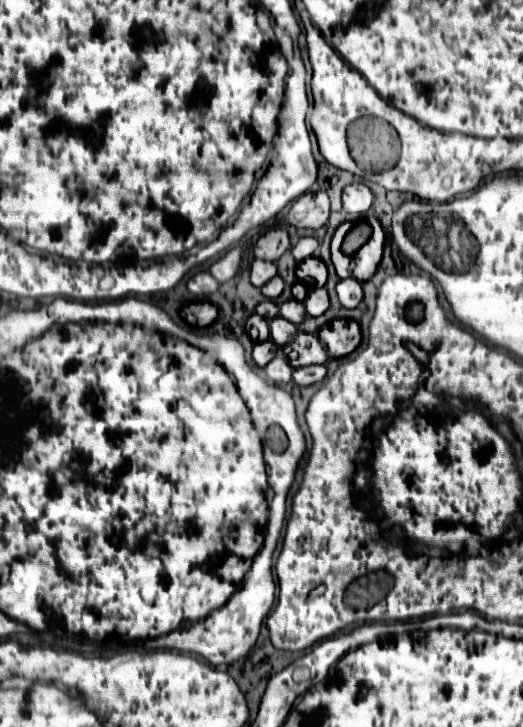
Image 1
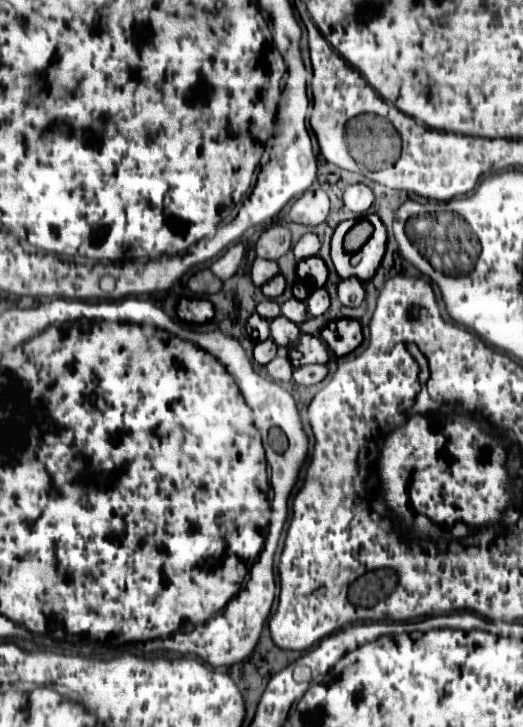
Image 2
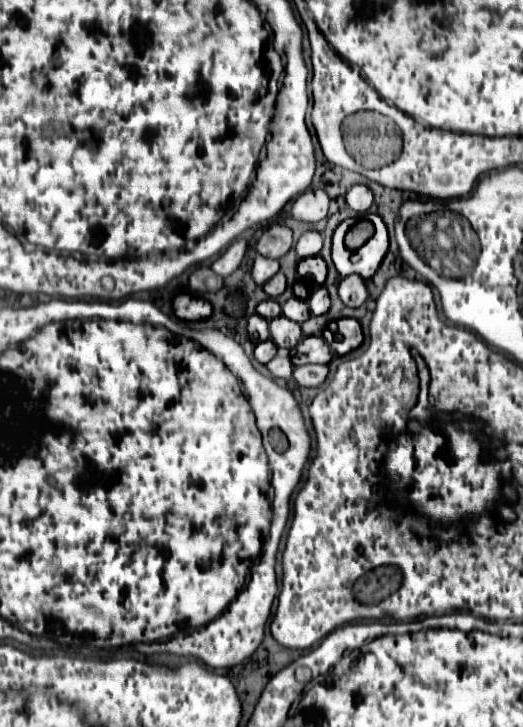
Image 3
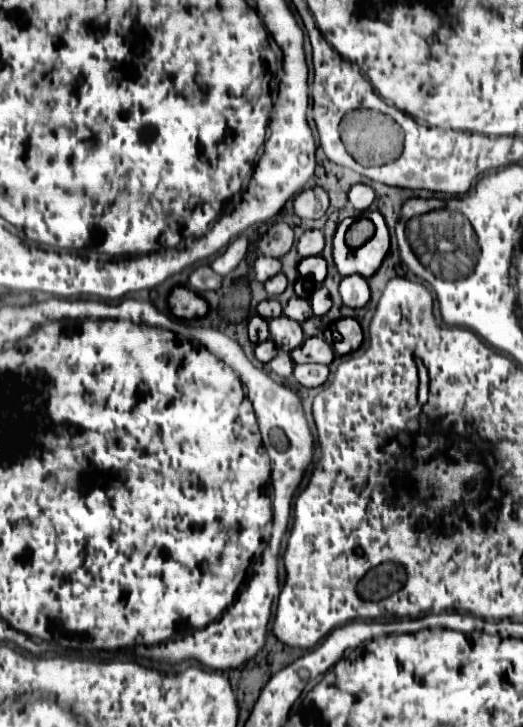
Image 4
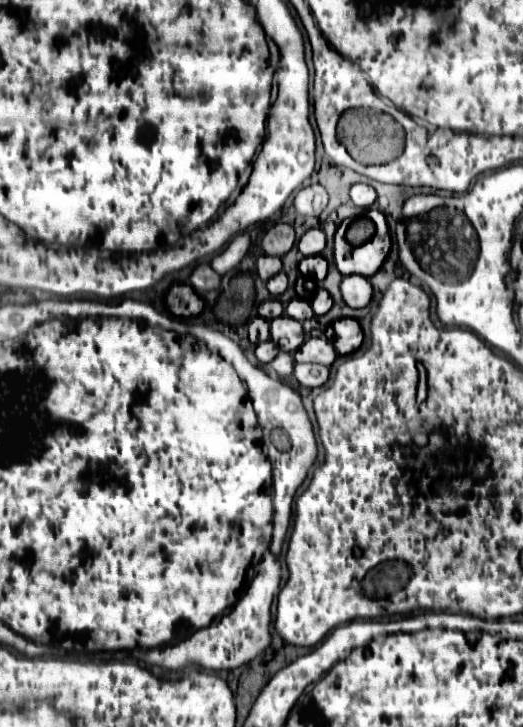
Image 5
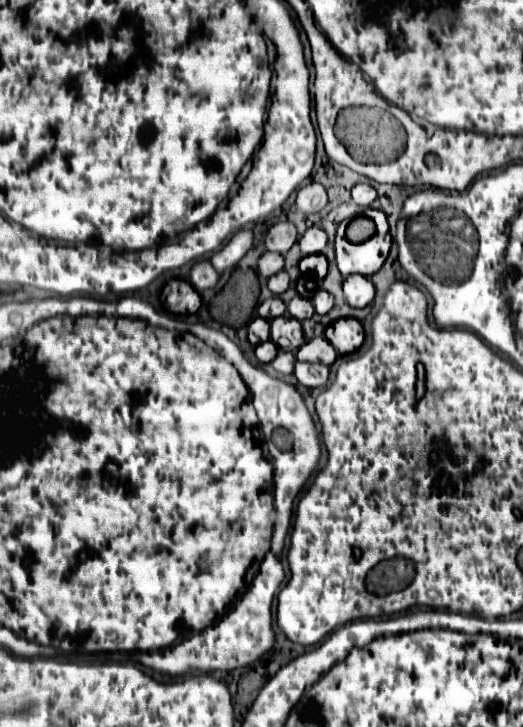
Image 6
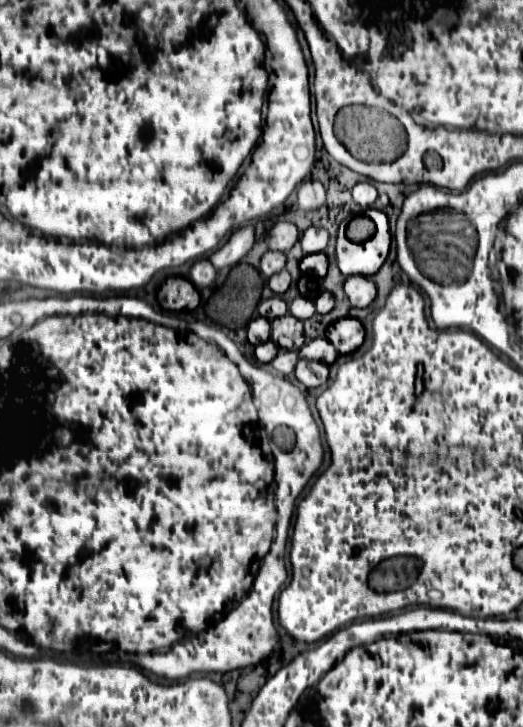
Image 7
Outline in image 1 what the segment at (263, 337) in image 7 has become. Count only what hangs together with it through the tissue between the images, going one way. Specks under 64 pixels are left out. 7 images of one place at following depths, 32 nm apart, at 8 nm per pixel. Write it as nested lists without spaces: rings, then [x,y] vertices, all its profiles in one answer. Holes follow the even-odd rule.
[[[252,314],[246,322],[246,332],[248,336],[252,338],[252,342],[264,342],[270,338],[270,328],[268,328],[268,322],[258,316],[258,314]]]

